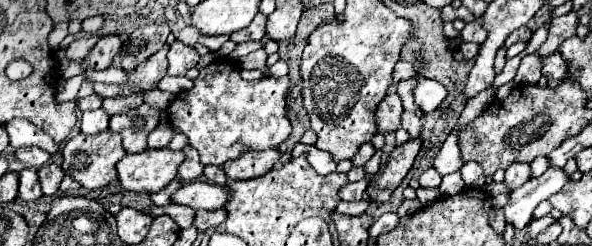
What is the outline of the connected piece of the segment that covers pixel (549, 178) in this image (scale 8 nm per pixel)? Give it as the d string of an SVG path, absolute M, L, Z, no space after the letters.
M550 167L544 175L534 177L522 187L514 189L508 195L508 203L502 207L506 221L510 221L516 229L524 229L530 223L536 205L558 193L568 181L570 177L564 173L564 169Z

